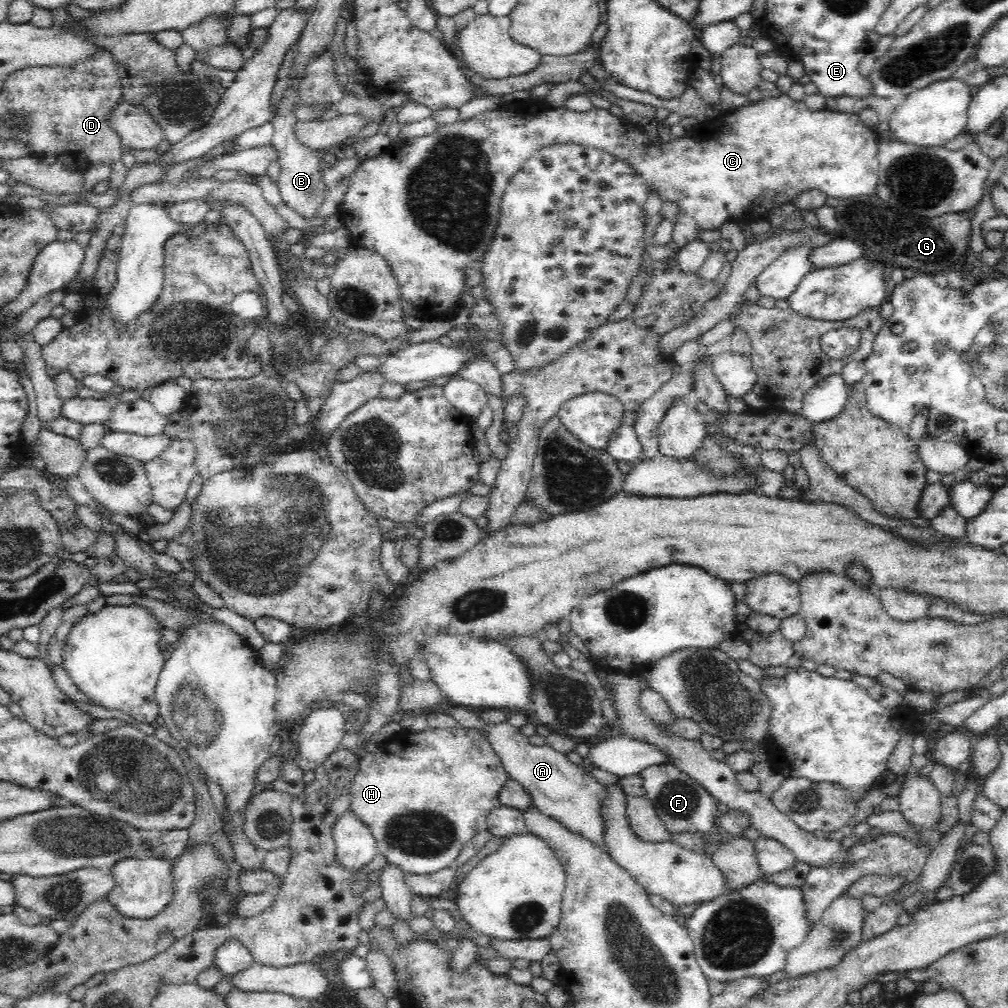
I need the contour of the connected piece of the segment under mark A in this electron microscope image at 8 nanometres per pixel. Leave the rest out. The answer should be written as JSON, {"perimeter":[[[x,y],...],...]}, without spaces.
{"perimeter":[[[457,705],[442,710],[442,713],[450,713],[456,719],[458,726],[467,729],[480,730],[496,755],[501,760],[508,777],[519,784],[528,792],[533,800],[533,806],[540,813],[560,821],[571,832],[585,836],[597,846],[607,852],[603,843],[603,821],[599,819],[600,798],[604,796],[604,786],[592,776],[588,776],[578,764],[566,759],[566,754],[556,751],[546,745],[532,746],[528,738],[520,732],[520,727],[510,726],[506,722],[502,724],[486,724],[478,716],[478,712],[470,712],[468,707]]]}

